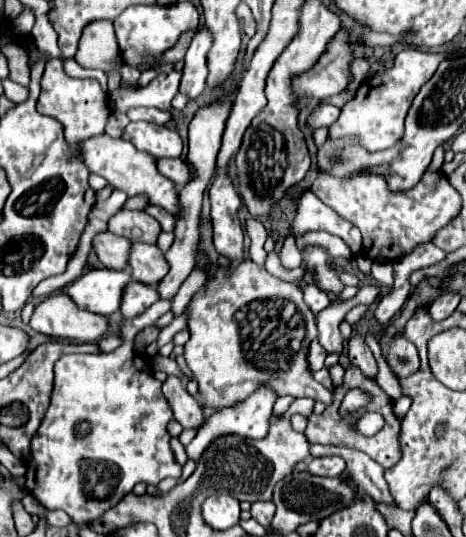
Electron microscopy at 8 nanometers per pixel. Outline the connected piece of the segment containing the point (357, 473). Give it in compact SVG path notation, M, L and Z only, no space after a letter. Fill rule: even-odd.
M310 444L310 456L340 456L346 462L348 476L358 484L366 494L370 494L374 500L386 500L388 504L394 504L388 484L384 480L384 468L374 462L370 456L366 456L360 450L344 448L344 446L324 446L324 444Z

